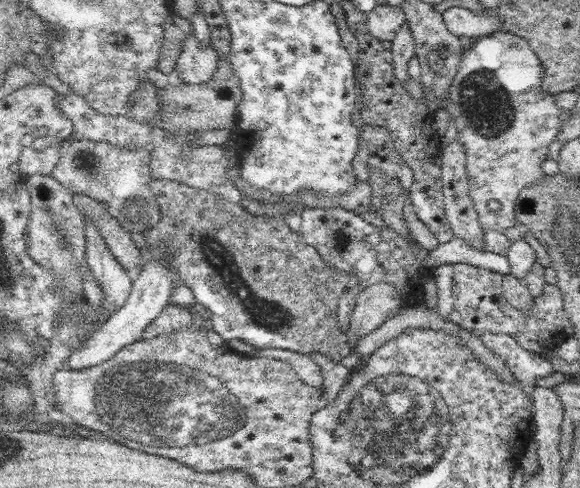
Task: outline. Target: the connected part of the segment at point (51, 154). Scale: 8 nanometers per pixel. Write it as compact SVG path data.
M52 141L50 146L42 151L33 149L32 146L23 147L18 161L18 170L21 176L26 179L34 174L51 175L52 170L58 164L59 150L62 145L65 145L63 141Z

